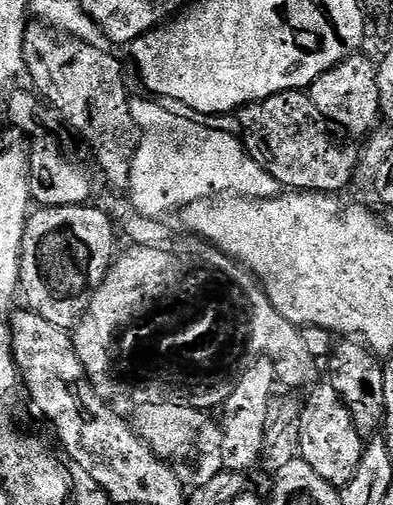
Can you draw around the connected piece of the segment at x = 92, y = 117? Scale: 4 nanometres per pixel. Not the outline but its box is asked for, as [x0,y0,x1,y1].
[24,20,142,192]

